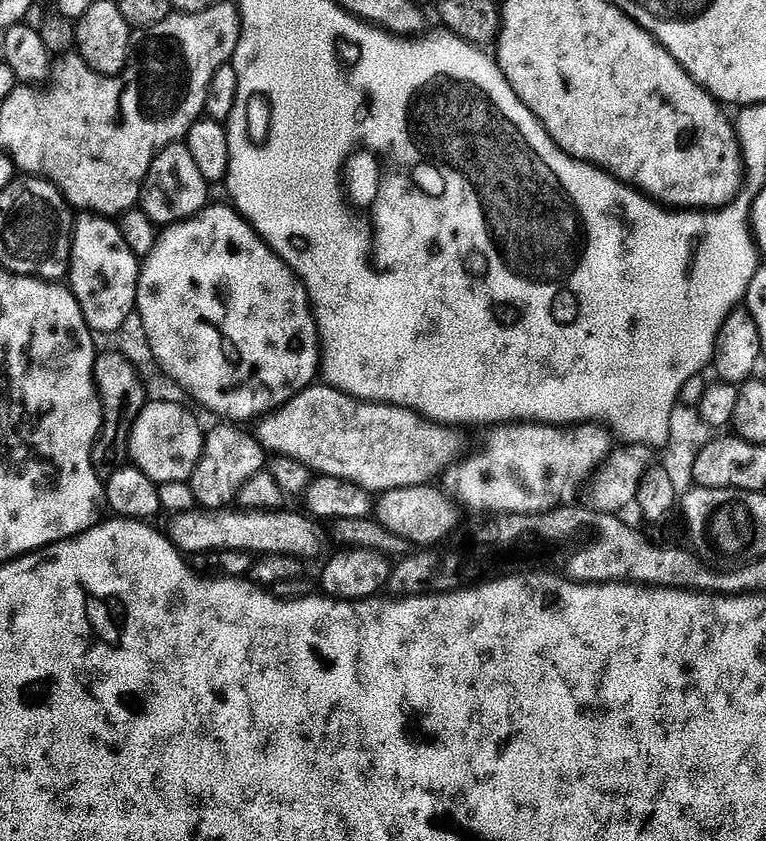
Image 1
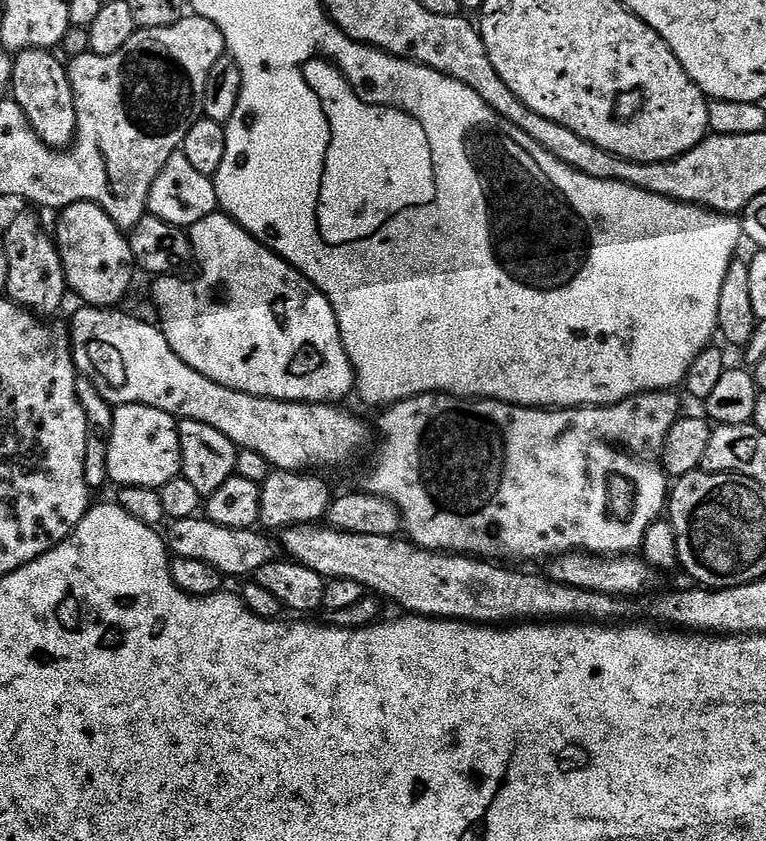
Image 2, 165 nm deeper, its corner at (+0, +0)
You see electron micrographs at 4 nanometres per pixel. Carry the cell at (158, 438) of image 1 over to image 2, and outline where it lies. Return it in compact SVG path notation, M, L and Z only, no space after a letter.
M122 404L112 416L112 433L108 436L106 476L120 488L154 488L159 490L180 471L180 426L177 417L166 410L141 404Z

